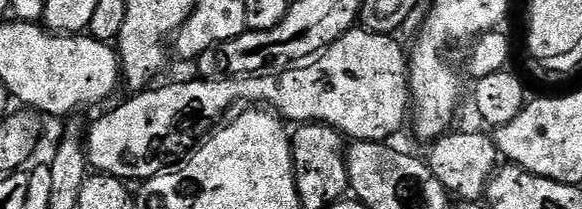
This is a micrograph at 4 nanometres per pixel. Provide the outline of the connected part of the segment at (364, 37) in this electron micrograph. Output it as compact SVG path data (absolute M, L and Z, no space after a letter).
M351 29L345 31L336 41L332 41L332 45L328 45L317 57L301 65L260 75L197 77L198 79L192 80L191 83L170 83L167 87L154 85L147 90L131 94L131 99L124 100L119 107L112 108L107 115L100 116L88 127L86 158L89 166L95 172L111 175L123 181L145 181L154 175L161 175L163 171L177 169L195 150L199 142L198 131L209 132L210 123L217 124L225 120L231 114L230 106L233 103L261 105L290 125L326 123L350 141L381 143L389 140L389 135L396 134L405 123L407 126L408 116L412 111L408 55L404 47L402 51L396 40L394 35L372 35L365 29Z

